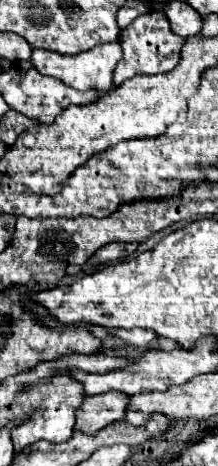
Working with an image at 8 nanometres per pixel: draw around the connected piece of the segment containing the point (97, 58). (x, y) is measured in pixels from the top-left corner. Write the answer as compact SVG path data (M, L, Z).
M107 42L107 44L95 46L93 50L89 50L85 54L77 54L77 56L63 56L63 54L57 54L57 52L51 52L51 50L33 48L31 62L33 62L33 66L37 66L37 70L41 74L59 78L71 88L77 88L77 90L95 88L96 90L101 90L101 94L107 94L109 90L113 90L116 87L111 78L113 78L113 70L115 70L117 62L121 58L123 58L121 44L119 42Z

